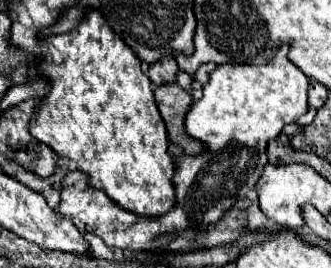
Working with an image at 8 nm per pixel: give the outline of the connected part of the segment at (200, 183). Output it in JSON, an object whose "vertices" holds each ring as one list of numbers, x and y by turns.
{"vertices":[[288,45,280,47,278,53,270,59,270,63,266,63,262,67,218,65,210,73,210,81,204,87,202,99,194,101,194,105,190,107,186,121,184,121,186,133,192,139,204,143,206,149,196,157,188,157,188,155,176,157,176,161,174,161,176,173,172,177,174,187,176,187,176,203,168,213,164,213,160,217,140,217,132,211,126,211,120,205,116,205,112,199,108,199,108,195,104,191,92,189,88,185,88,175,84,175,80,171,72,171,64,179,62,201,58,207,60,213,70,219,82,221,86,225,86,233,98,235,108,247,120,247,120,249,128,249,128,251,154,251,154,249,170,243,172,239,176,239,190,225,204,227,204,225,218,223,226,215,226,211,230,211,236,205,236,201,246,199,248,189,254,187,256,181,260,179,264,165,268,163,268,157,266,157,268,141,276,139,280,135,280,131,284,129,284,125,294,123,308,109,310,79,286,57,286,53,288,53]]}

